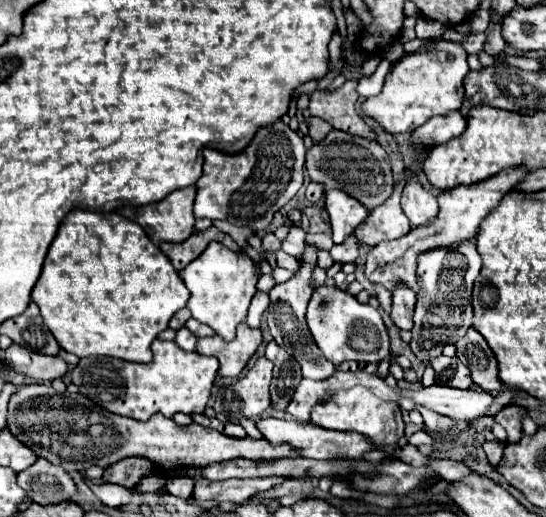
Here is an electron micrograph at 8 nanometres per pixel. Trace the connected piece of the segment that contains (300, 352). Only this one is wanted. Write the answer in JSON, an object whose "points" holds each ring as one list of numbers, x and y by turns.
{"points":[[306,243,306,249,302,253,302,259,298,261,298,271,292,275,292,279,288,279,286,283,274,285,270,289,270,309,268,309,268,327,270,333,274,337,276,343,280,343,282,347,286,347,286,351,290,351,290,355,300,363,301,373,303,378,320,380,326,379,337,372,336,366,327,361,321,354,321,351,316,347,304,313,306,313,306,305,310,301,312,295,312,287,310,287,310,279,312,279,312,271,316,269,316,261,318,261,318,247]]}

